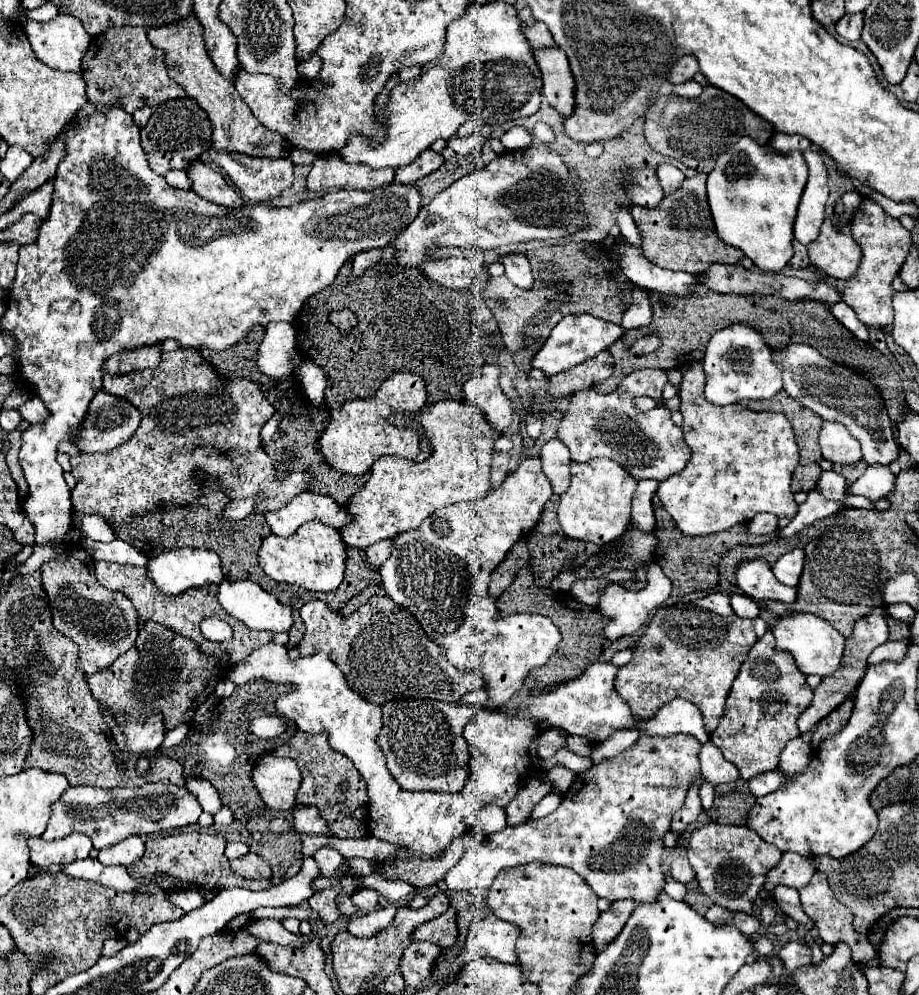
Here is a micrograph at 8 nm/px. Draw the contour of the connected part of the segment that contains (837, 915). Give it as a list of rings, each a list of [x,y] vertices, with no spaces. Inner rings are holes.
[[[815,872],[811,882],[807,886],[801,888],[801,906],[805,910],[805,914],[815,922],[817,930],[819,930],[819,938],[831,946],[835,946],[835,942],[845,942],[851,948],[853,960],[855,962],[873,962],[877,958],[877,950],[871,946],[871,942],[867,940],[867,936],[861,936],[853,930],[853,914],[847,906],[843,906],[833,890],[829,888],[829,882],[825,878],[823,872]]]

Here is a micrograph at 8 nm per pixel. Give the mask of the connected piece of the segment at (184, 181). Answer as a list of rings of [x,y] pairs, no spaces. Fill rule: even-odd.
[[[171,170],[169,174],[165,174],[165,180],[167,180],[171,186],[181,188],[181,190],[189,190],[189,188],[191,188],[187,170]]]

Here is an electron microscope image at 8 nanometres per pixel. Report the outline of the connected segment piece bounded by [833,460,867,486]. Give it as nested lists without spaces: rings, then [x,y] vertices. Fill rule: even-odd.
[[[865,460],[857,462],[857,464],[853,464],[853,466],[839,466],[839,464],[833,466],[835,472],[841,472],[841,474],[847,478],[847,486],[849,486],[851,482],[855,482],[855,480],[865,472],[865,468],[867,468],[867,462],[865,462]]]

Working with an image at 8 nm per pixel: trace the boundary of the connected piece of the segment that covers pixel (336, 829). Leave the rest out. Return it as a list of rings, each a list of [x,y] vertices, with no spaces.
[[[295,732],[295,736],[287,744],[273,750],[273,754],[291,758],[299,764],[303,782],[297,792],[297,804],[317,806],[321,816],[327,820],[329,830],[339,838],[363,838],[365,836],[363,822],[353,818],[353,810],[357,810],[361,804],[367,804],[365,782],[361,774],[355,770],[355,766],[343,754],[333,752],[333,748],[329,746],[329,736]]]

